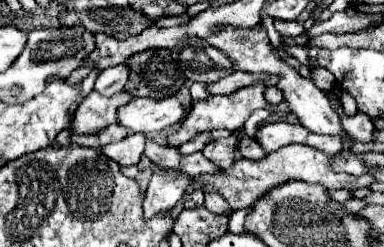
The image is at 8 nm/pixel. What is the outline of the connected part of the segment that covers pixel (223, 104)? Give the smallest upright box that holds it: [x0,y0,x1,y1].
[167,82,269,148]

